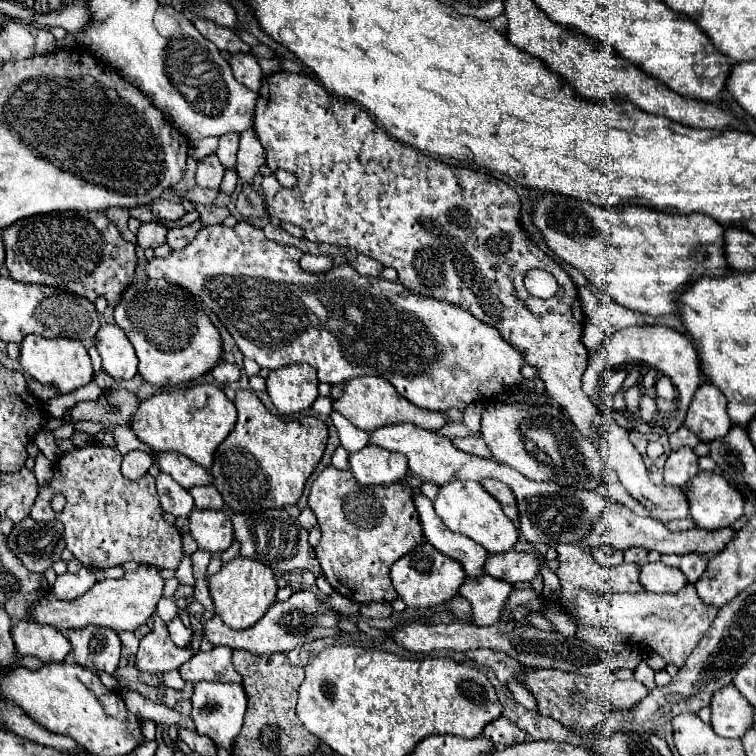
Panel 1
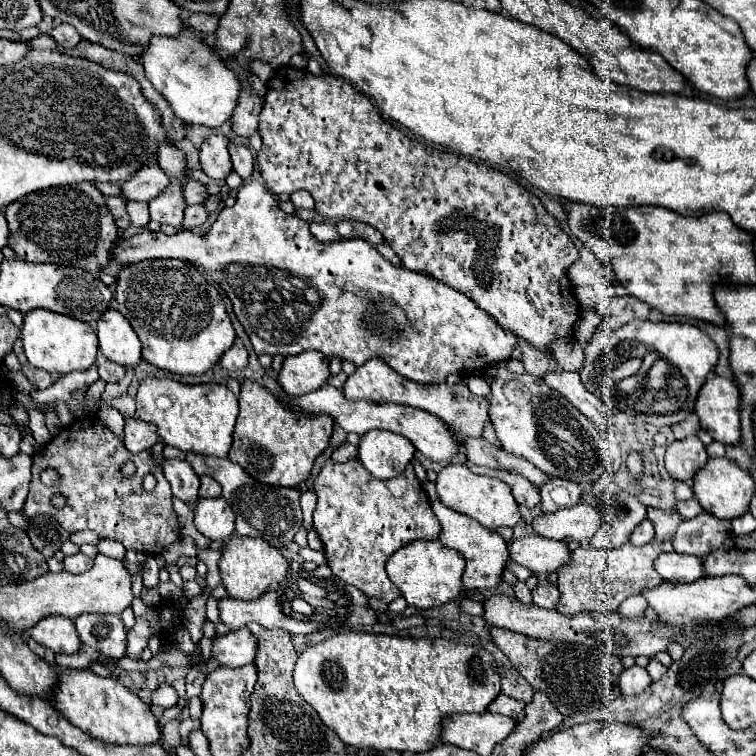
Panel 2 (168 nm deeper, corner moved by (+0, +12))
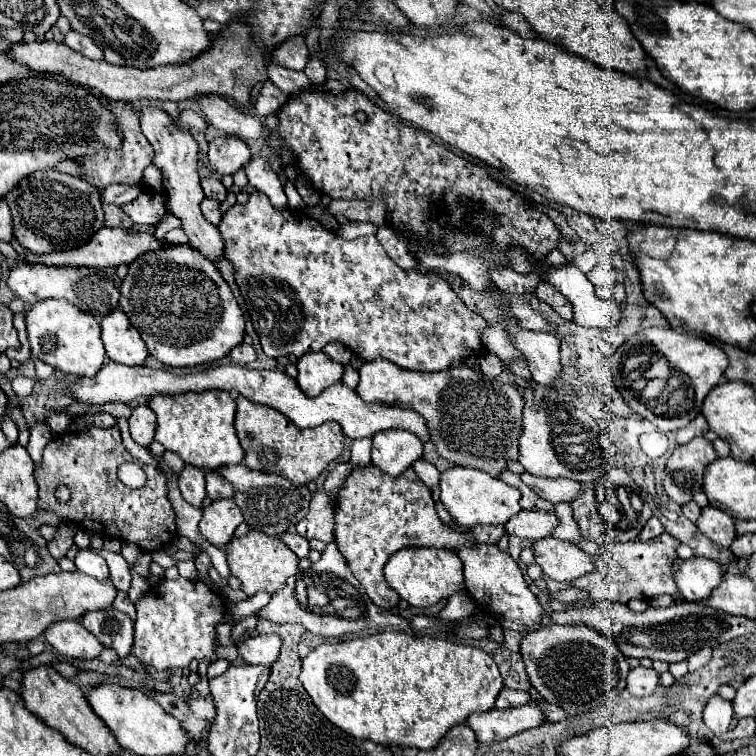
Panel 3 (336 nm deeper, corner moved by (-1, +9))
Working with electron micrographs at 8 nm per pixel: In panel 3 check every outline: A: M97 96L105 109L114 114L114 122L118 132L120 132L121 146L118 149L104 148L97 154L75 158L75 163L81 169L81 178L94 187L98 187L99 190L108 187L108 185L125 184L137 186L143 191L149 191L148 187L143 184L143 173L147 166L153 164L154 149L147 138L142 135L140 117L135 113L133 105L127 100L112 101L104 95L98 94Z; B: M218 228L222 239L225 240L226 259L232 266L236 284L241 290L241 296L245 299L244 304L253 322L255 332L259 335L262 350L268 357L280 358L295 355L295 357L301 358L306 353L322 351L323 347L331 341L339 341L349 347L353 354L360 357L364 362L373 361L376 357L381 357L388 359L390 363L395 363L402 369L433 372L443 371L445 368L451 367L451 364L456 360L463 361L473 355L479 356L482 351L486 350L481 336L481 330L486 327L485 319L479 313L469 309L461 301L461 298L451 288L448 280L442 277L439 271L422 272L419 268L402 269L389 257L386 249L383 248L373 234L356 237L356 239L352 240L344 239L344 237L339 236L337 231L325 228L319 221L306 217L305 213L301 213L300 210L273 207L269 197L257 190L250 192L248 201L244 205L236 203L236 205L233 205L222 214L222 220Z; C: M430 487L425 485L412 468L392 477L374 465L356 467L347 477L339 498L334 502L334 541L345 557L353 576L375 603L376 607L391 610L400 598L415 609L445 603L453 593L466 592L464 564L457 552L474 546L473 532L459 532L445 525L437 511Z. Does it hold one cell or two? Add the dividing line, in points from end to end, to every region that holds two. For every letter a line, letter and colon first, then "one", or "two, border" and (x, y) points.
A: one
B: one
C: two, border (456, 552), (429, 546), (395, 550), (383, 566), (383, 575), (400, 597)

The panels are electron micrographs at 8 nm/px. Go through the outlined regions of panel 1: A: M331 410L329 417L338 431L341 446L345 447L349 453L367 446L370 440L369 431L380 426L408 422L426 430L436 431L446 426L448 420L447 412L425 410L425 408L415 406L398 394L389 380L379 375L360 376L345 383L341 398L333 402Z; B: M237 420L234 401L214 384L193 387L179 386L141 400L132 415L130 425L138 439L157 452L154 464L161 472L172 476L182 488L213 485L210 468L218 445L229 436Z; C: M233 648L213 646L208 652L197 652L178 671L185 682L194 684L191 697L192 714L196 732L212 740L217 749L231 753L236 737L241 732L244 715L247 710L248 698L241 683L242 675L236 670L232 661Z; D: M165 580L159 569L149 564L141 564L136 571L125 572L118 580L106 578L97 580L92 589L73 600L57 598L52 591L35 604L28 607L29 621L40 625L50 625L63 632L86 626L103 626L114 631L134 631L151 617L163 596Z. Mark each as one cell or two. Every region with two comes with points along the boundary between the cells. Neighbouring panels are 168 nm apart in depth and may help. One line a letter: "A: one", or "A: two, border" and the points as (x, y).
A: two, border (333, 407), (355, 427), (368, 432)
B: two, border (157, 452), (177, 451), (208, 470)
C: two, border (240, 683), (200, 680), (194, 685)
D: one

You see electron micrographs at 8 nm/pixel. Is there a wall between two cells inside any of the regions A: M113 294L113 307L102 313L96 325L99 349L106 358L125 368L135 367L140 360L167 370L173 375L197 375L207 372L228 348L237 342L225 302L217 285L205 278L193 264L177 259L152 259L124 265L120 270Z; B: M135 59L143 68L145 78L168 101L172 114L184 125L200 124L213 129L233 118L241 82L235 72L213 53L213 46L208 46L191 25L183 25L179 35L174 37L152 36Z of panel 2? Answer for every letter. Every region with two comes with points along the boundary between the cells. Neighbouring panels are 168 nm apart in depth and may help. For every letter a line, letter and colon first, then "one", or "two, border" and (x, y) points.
A: two, border (113, 306), (131, 325), (141, 344), (140, 354), (142, 359)
B: one

